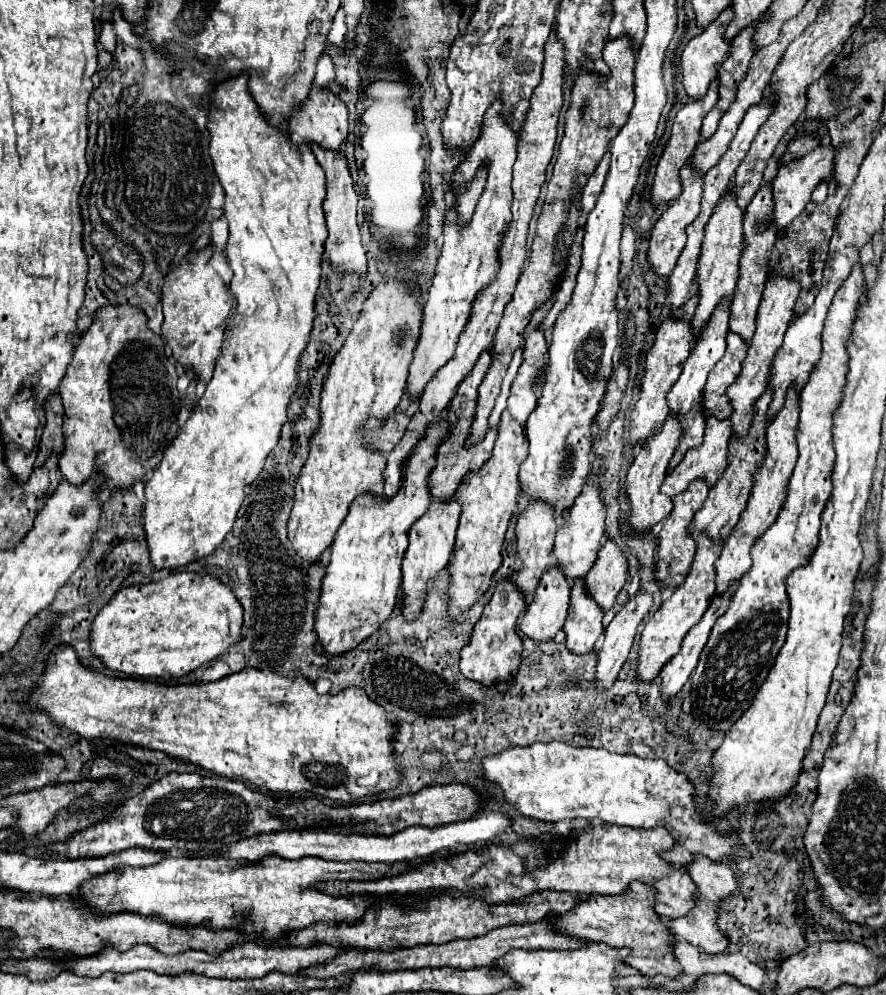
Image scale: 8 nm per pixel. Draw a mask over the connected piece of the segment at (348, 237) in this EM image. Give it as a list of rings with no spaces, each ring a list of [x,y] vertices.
[[[320,144],[312,146],[312,152],[316,154],[318,162],[322,164],[326,172],[326,188],[328,194],[324,198],[324,214],[326,214],[326,224],[328,224],[328,240],[326,240],[326,258],[330,264],[342,272],[358,272],[364,276],[366,272],[366,252],[362,248],[362,238],[360,238],[360,226],[356,222],[356,190],[354,182],[348,170],[346,156],[342,152],[332,152],[328,148],[322,148]]]

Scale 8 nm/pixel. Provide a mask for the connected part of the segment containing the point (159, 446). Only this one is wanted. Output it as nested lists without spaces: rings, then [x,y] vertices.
[[[122,304],[122,306],[104,306],[94,314],[92,326],[82,334],[76,350],[74,350],[74,358],[68,366],[68,374],[60,384],[60,396],[64,402],[64,426],[62,426],[62,434],[64,434],[64,452],[58,460],[58,468],[62,472],[62,476],[72,482],[72,484],[84,484],[94,470],[104,472],[106,474],[106,484],[102,486],[104,490],[112,490],[112,488],[130,488],[134,484],[136,478],[146,474],[146,464],[158,464],[168,448],[168,444],[174,440],[174,436],[178,434],[178,410],[180,410],[180,392],[176,388],[176,362],[166,354],[166,344],[164,338],[154,334],[148,326],[146,326],[146,314],[144,310],[130,306],[130,304]]]

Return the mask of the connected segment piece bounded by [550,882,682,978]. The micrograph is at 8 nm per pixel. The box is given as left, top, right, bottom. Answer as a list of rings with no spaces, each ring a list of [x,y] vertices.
[[[634,882],[630,884],[630,892],[622,896],[590,896],[588,900],[578,902],[570,912],[552,916],[550,922],[560,934],[568,934],[572,938],[582,938],[588,942],[606,942],[612,948],[630,948],[630,956],[624,964],[636,968],[644,976],[670,976],[676,978],[682,974],[682,966],[676,962],[672,954],[674,936],[662,918],[654,912],[654,888]]]

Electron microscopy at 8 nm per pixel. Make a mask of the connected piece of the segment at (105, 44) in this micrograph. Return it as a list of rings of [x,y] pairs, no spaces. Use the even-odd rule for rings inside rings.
[[[110,20],[102,22],[100,44],[102,44],[102,48],[104,48],[104,50],[108,50],[108,52],[114,52],[114,46],[116,46],[116,36],[114,36],[114,28],[112,28],[112,22],[110,22]]]

